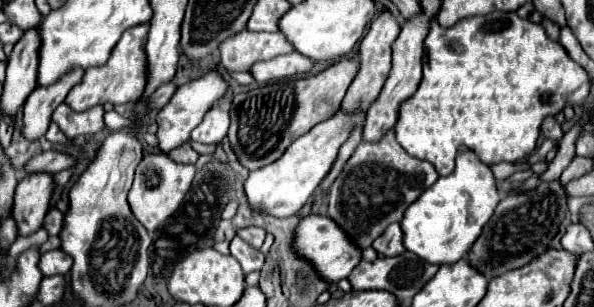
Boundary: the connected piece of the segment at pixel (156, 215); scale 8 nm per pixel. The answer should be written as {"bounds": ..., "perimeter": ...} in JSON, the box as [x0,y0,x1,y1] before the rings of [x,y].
{"bounds":[129,152,195,232],"perimeter":[[[149,152],[141,160],[141,164],[135,170],[135,180],[129,190],[129,206],[135,214],[135,218],[151,232],[159,224],[163,224],[183,202],[187,190],[191,188],[195,176],[195,166],[189,164],[177,164],[163,152]]]}

